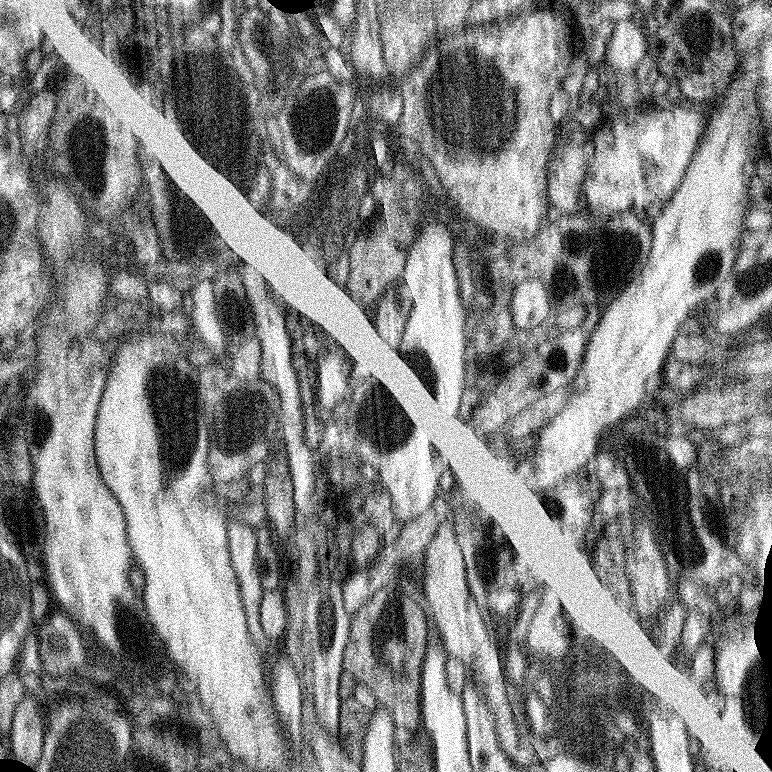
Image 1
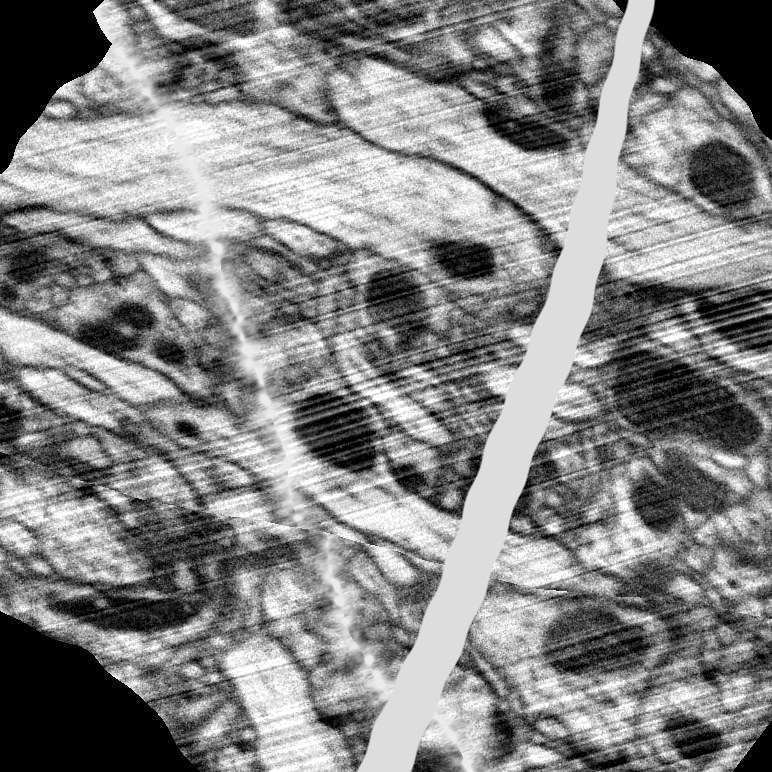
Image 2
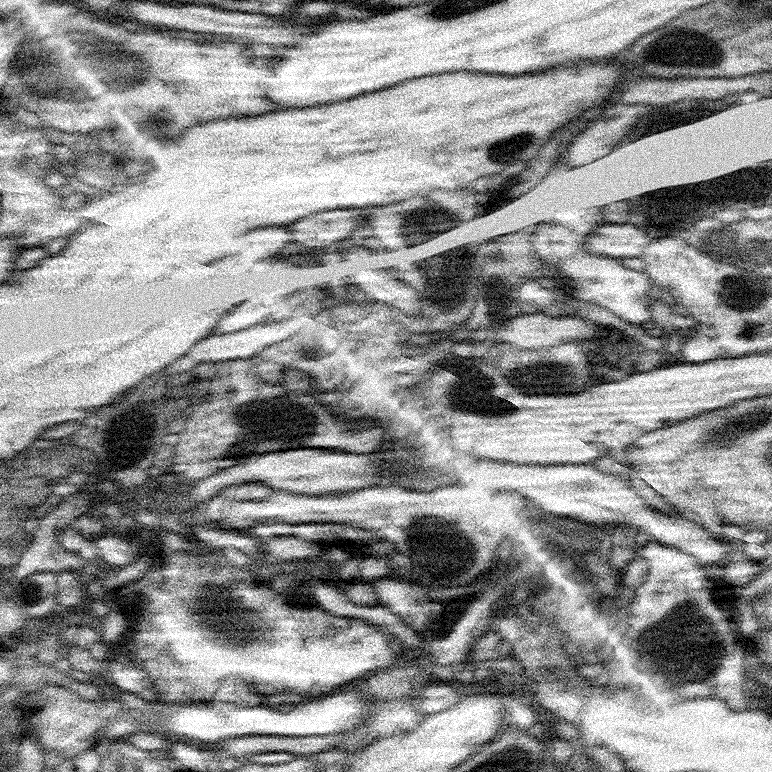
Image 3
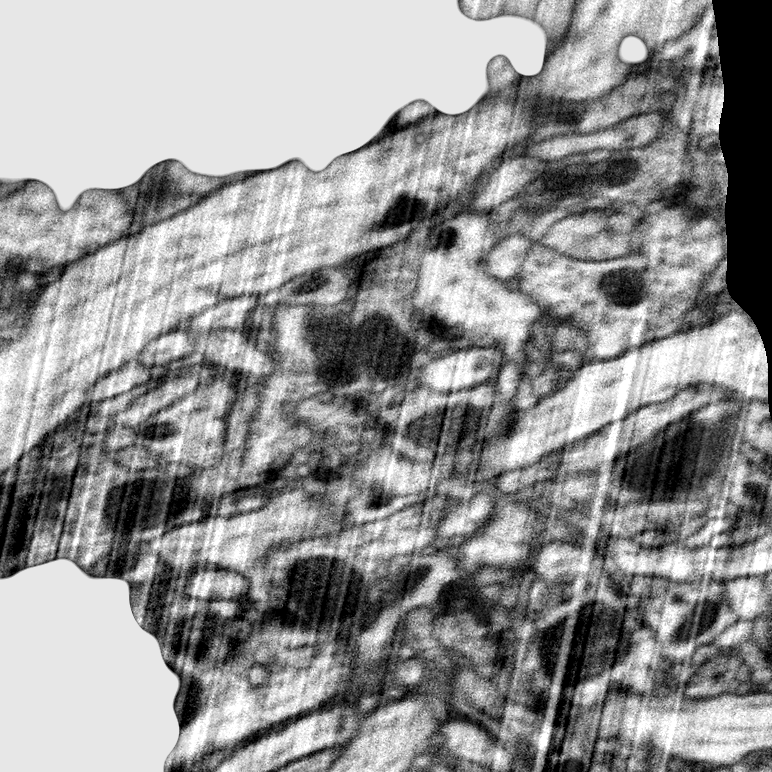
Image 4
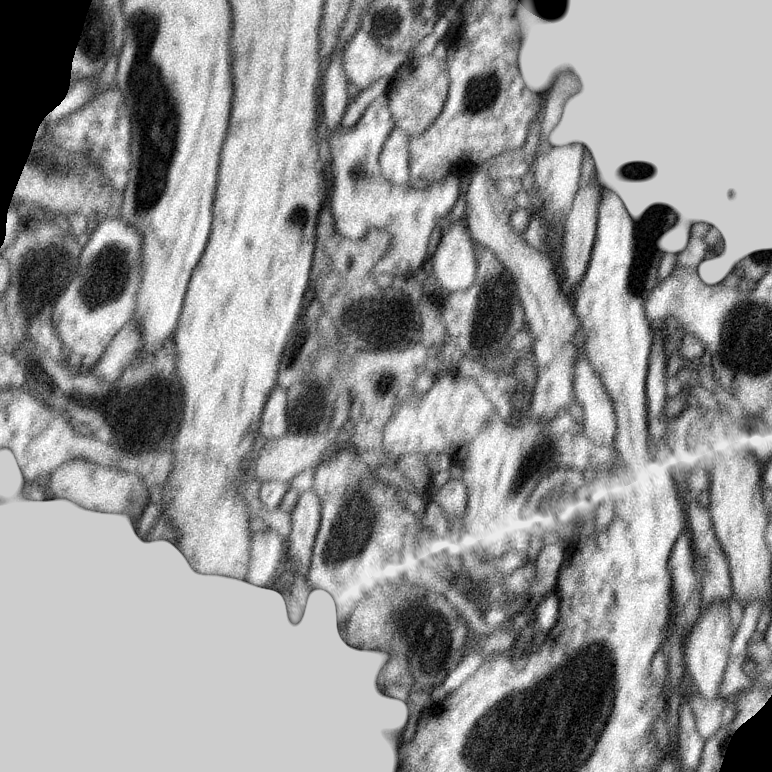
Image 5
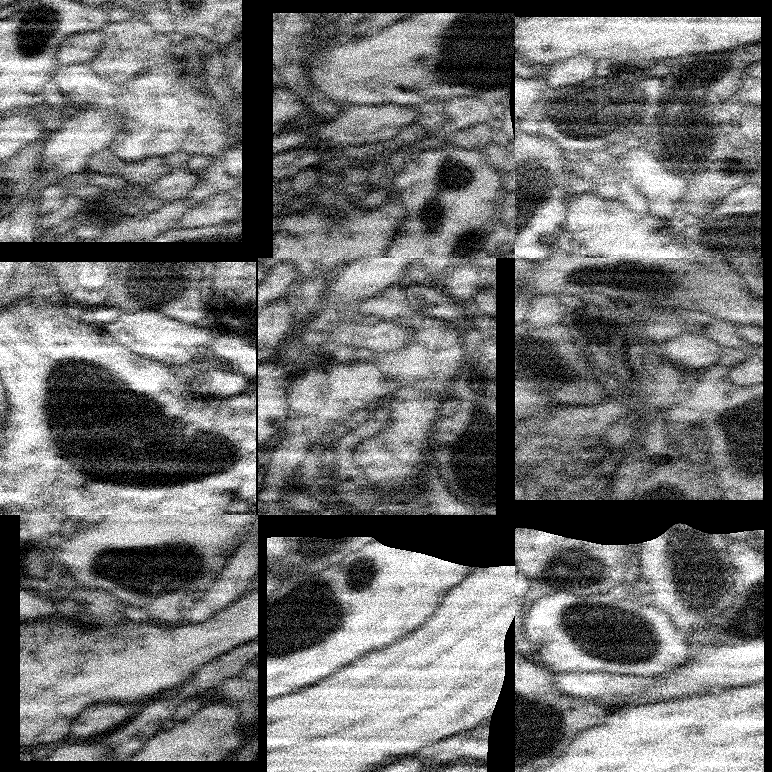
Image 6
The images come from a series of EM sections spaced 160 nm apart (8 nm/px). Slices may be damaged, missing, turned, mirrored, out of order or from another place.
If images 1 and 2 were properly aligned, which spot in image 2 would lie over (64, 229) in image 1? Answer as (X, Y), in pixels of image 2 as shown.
(686, 248)

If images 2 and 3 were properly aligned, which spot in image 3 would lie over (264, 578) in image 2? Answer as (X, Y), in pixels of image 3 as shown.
(469, 580)

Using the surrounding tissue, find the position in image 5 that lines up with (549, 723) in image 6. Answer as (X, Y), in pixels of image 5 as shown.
(163, 370)

